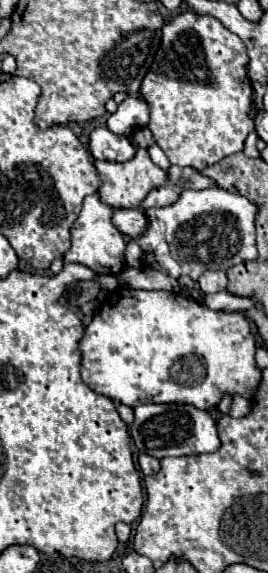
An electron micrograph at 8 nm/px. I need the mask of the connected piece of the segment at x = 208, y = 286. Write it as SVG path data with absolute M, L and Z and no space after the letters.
M205 271L199 277L199 287L205 295L209 293L219 293L227 287L227 275L223 271Z

